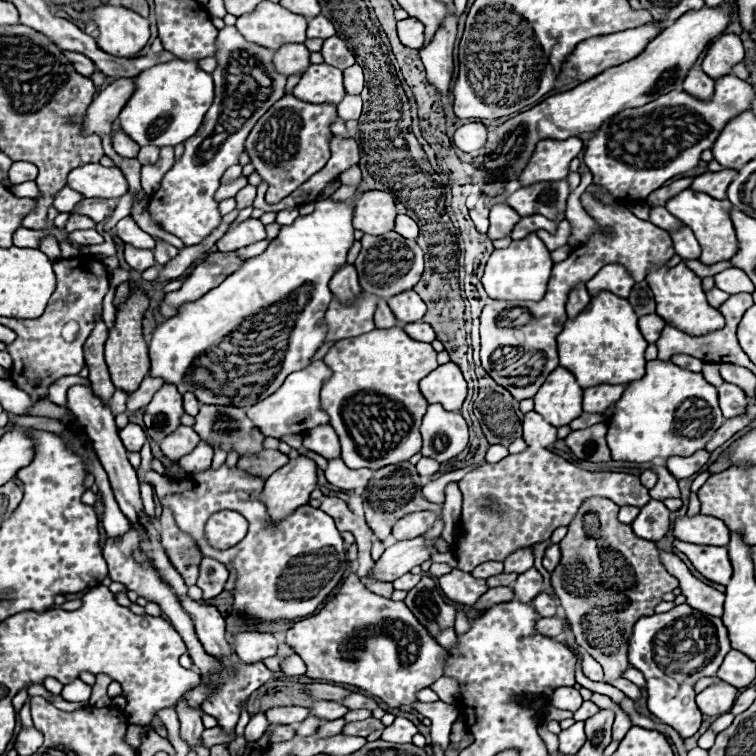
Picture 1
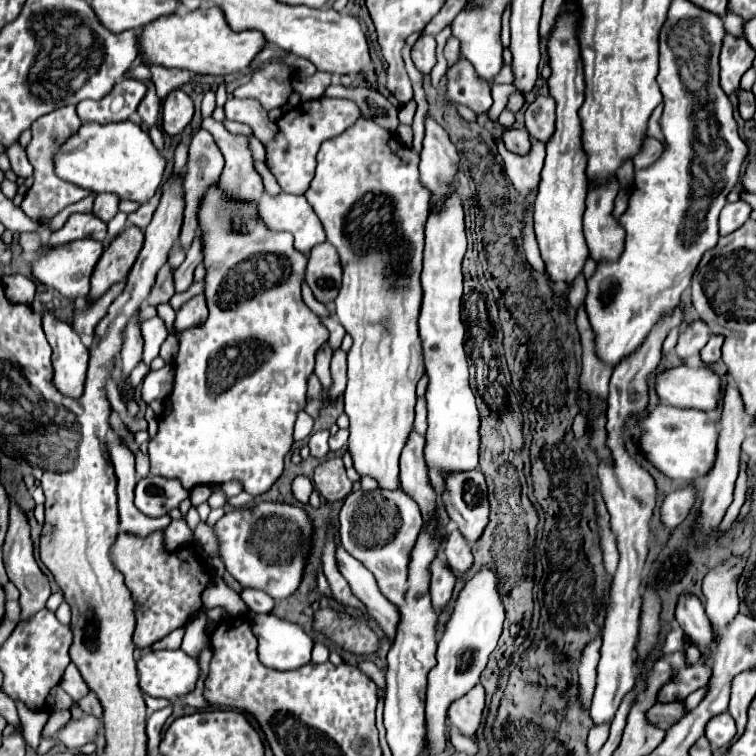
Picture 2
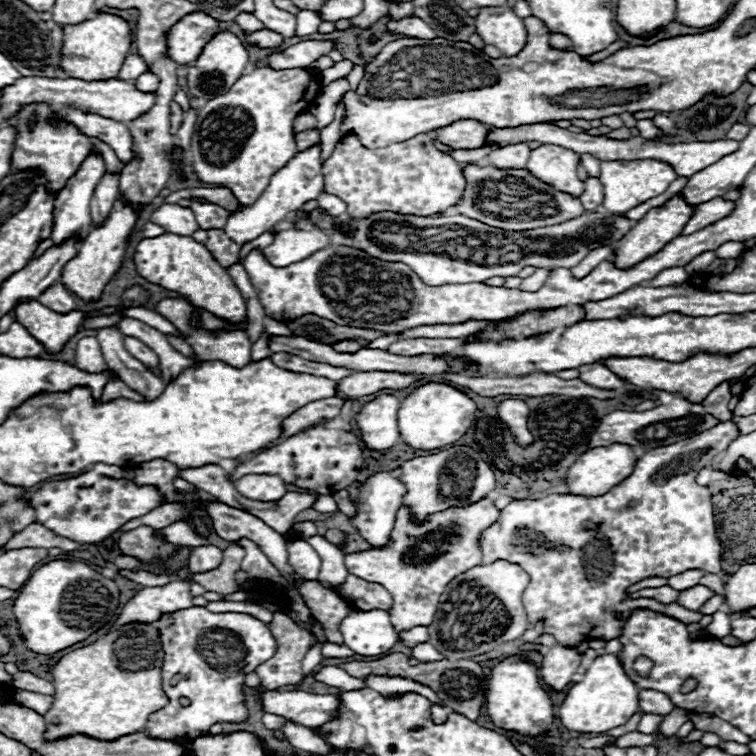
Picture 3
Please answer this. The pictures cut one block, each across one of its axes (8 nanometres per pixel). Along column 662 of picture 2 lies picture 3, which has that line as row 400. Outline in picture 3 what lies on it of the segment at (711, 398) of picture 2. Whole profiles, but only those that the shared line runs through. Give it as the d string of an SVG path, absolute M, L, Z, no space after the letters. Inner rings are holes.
M380 394L358 412L356 422L362 440L370 450L388 450L400 442L400 430L396 424L400 402L402 400L392 394Z

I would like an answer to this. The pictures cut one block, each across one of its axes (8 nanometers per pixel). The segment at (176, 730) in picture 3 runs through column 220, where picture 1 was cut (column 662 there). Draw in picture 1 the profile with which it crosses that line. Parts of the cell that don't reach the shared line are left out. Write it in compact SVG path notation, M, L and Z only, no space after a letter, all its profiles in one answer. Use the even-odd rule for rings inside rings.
M680 604L664 614L642 616L634 626L628 656L630 664L646 676L650 712L662 724L672 726L682 738L690 738L702 722L694 702L694 684L704 676L716 676L726 652L730 652L730 640L722 620Z

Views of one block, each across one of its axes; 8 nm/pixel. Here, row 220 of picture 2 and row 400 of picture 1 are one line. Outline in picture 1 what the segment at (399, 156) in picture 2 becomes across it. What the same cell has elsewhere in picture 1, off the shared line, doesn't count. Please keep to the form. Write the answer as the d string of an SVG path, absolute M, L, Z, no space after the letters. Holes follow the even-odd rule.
M374 328L372 332L360 334L356 338L344 338L338 340L328 354L324 356L324 362L330 366L332 376L324 382L320 392L320 404L322 410L330 416L330 426L336 430L340 444L342 444L342 460L350 468L370 468L380 470L390 464L398 464L408 460L410 456L418 454L422 448L420 438L420 422L428 408L428 402L418 390L418 382L428 376L436 364L436 352L430 344L412 340L402 328Z

